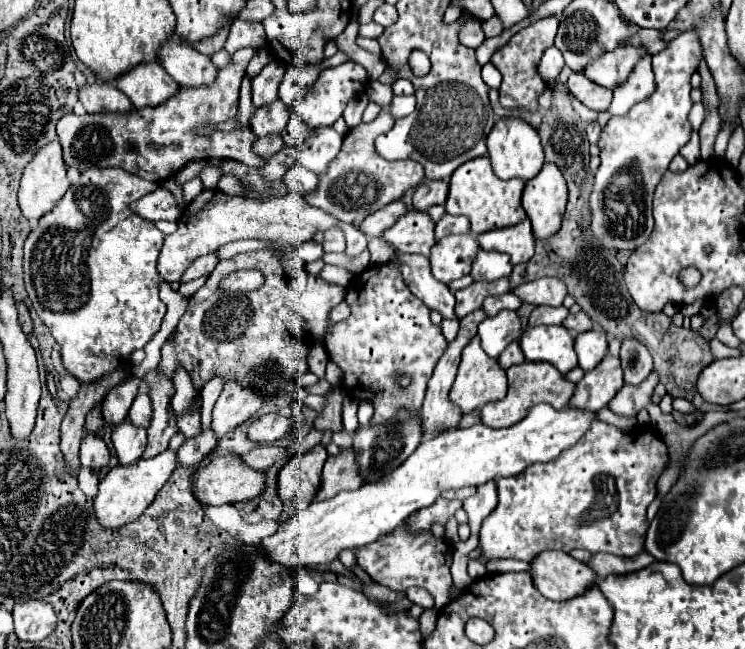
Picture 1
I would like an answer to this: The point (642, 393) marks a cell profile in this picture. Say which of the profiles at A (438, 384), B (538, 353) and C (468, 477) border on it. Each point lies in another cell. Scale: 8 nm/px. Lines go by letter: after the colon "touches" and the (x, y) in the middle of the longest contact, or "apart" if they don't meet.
A: apart
B: apart
C: touches (615, 393)

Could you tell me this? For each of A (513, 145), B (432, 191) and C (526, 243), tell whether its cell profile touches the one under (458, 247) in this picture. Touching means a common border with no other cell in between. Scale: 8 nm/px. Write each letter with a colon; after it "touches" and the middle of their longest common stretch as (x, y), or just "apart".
A: apart
B: apart
C: touches (478, 242)

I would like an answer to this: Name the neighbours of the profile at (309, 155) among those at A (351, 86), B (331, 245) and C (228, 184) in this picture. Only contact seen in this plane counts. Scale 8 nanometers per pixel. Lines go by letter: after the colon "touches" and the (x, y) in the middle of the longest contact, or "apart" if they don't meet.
A: touches (324, 126)
B: apart
C: apart

